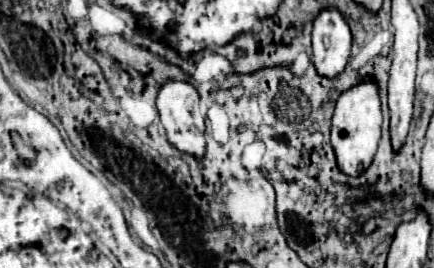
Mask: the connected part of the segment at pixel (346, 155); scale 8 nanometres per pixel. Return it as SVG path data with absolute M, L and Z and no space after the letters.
M363 80L351 90L343 92L337 100L331 126L331 146L337 156L337 166L347 176L361 176L373 162L377 152L377 142L381 138L381 102L377 94L377 84Z

